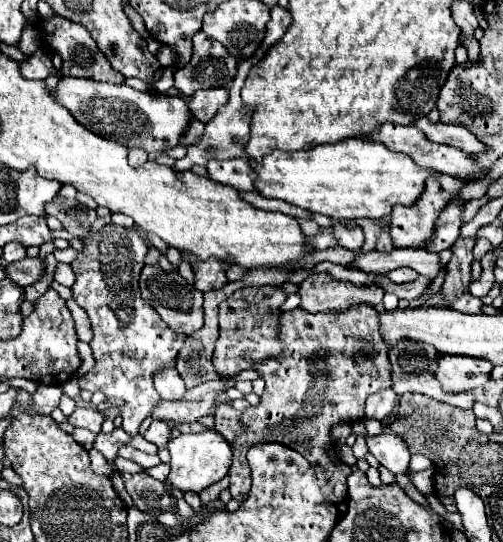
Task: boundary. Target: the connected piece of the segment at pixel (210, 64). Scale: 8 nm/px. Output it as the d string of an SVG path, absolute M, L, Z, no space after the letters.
M197 32L191 60L175 70L175 88L193 96L201 88L229 88L237 74L237 60L219 42Z

